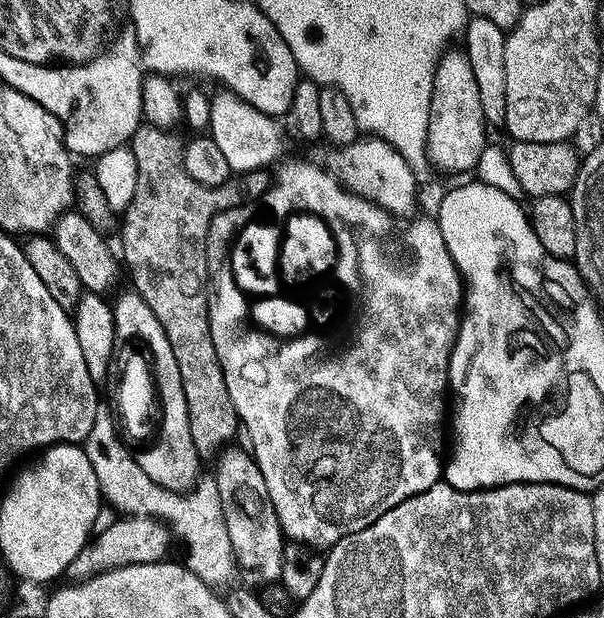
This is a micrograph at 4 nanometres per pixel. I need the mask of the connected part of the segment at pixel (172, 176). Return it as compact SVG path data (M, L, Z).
M142 123L139 124L136 133L133 134L132 138L130 138L128 146L132 153L134 153L134 161L136 161L136 188L134 190L133 201L131 201L129 207L126 208L120 219L120 231L122 227L122 255L120 251L120 259L124 264L125 270L126 267L130 270L130 279L134 282L131 283L133 290L138 292L138 296L140 296L148 305L148 309L152 309L152 313L156 313L156 321L160 321L160 325L164 325L164 333L168 337L168 345L172 345L172 354L175 355L176 365L180 368L180 381L184 385L184 401L188 405L188 425L192 429L192 445L196 445L196 453L198 454L199 460L206 461L206 459L209 459L210 461L221 454L223 448L233 440L230 438L232 438L237 431L239 434L240 420L236 413L236 409L232 405L232 397L228 397L228 385L224 385L224 373L222 372L222 366L216 357L216 349L214 348L216 335L210 327L208 275L206 272L205 261L205 238L208 237L209 223L220 211L228 211L236 207L241 207L246 203L245 199L250 199L253 195L265 196L272 186L272 179L265 170L257 170L248 171L239 179L231 177L229 181L219 187L205 187L204 185L200 185L192 177L188 177L188 173L184 169L182 161L182 149L184 143L183 140L180 141L174 134L176 133L166 130L165 128L153 127L150 124Z

